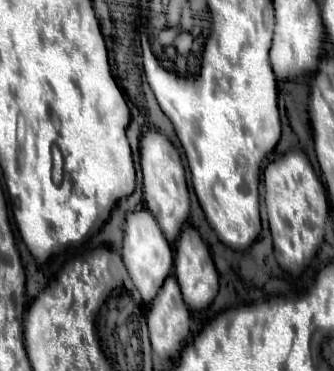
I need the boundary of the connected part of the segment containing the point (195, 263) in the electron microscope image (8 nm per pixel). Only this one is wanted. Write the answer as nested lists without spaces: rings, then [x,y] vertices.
[[[187,225],[181,231],[179,241],[175,243],[175,279],[179,283],[179,289],[181,289],[181,295],[187,303],[187,307],[191,311],[207,309],[219,291],[219,275],[217,275],[217,269],[213,265],[211,253],[209,253],[207,245],[203,243],[199,231],[191,225]]]

